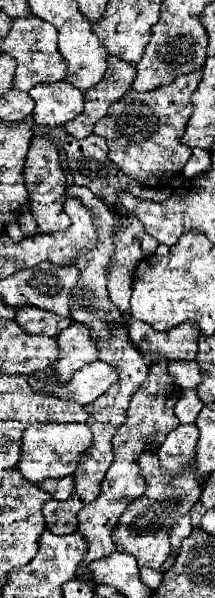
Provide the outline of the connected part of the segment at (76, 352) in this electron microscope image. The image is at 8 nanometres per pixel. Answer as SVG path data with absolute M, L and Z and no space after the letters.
M71 322L69 328L59 332L57 344L59 344L59 360L53 362L47 370L43 370L45 374L55 374L63 380L69 380L73 372L97 360L97 346L89 338L89 328L83 324Z

